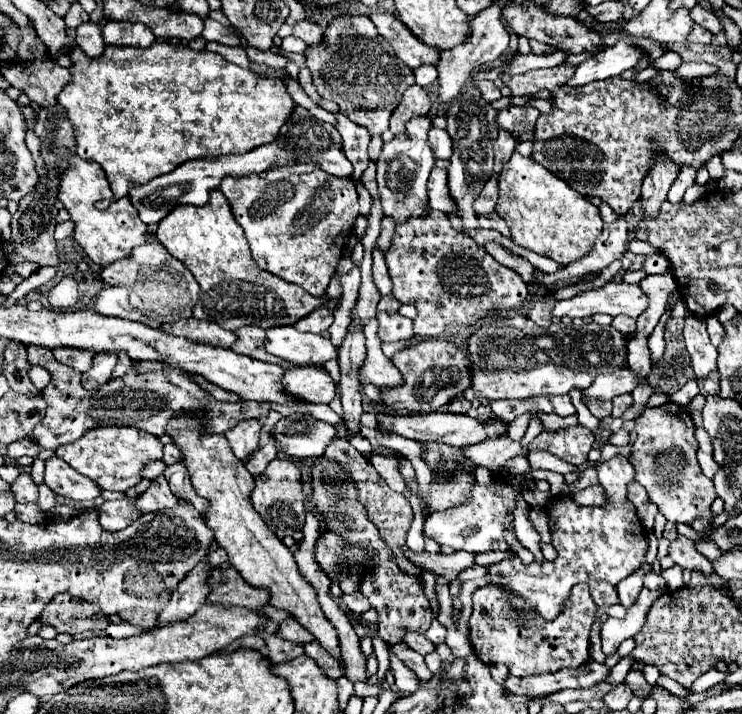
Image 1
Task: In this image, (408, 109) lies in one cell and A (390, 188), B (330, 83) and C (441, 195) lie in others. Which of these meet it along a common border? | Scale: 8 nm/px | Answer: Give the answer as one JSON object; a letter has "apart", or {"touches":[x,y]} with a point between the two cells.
{"A":{"touches":[411,120]},"B":{"touches":[397,104]},"C":"apart"}

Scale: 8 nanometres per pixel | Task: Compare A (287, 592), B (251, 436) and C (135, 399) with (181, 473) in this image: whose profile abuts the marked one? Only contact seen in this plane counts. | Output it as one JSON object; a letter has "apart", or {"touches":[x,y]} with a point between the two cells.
{"A":{"touches":[195,488]},"B":"apart","C":"apart"}

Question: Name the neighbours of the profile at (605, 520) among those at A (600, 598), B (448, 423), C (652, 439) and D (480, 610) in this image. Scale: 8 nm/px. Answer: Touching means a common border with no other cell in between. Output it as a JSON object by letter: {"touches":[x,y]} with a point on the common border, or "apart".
{"A":{"touches":[602,580]},"B":"apart","C":{"touches":[633,469]},"D":{"touches":[534,605]}}

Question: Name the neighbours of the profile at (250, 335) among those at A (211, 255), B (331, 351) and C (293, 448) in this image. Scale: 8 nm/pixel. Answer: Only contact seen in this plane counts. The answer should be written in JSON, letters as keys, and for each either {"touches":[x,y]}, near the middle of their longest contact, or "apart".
{"A":{"touches":[252,324]},"B":{"touches":[273,354]},"C":"apart"}

